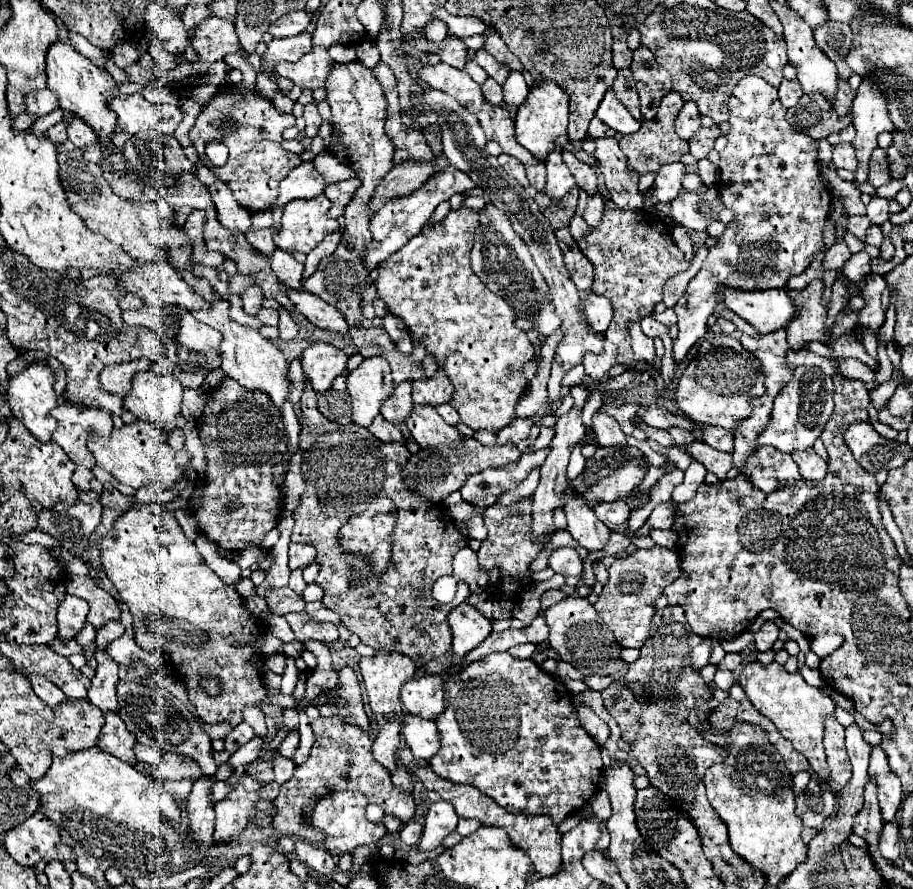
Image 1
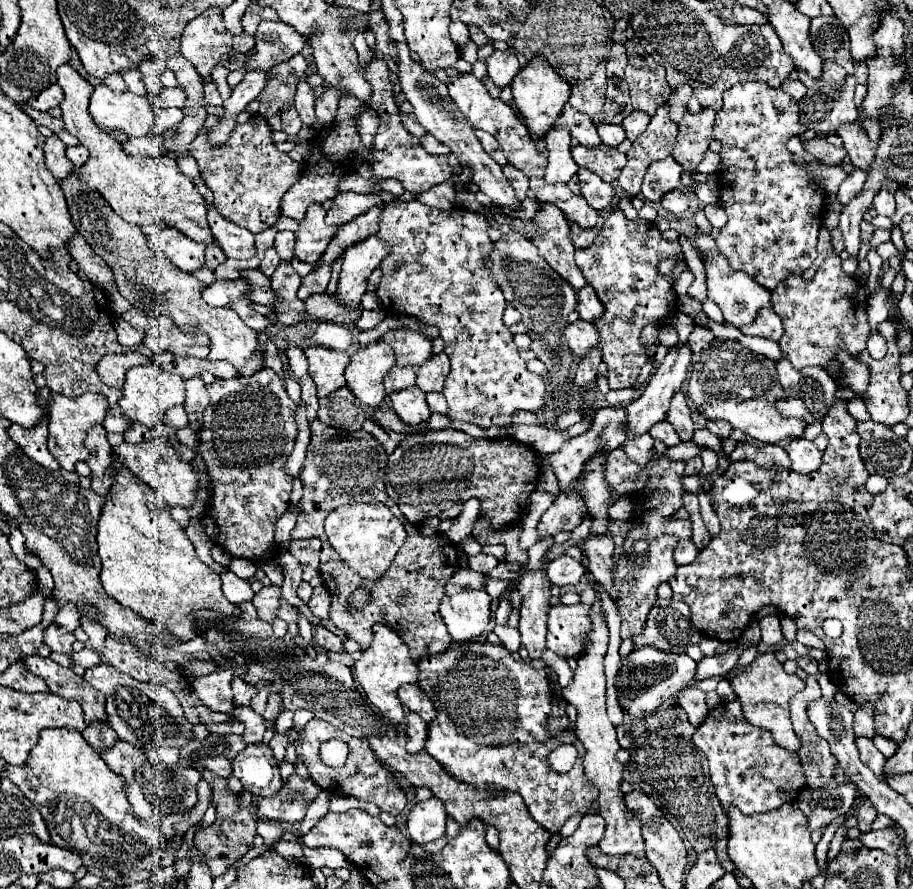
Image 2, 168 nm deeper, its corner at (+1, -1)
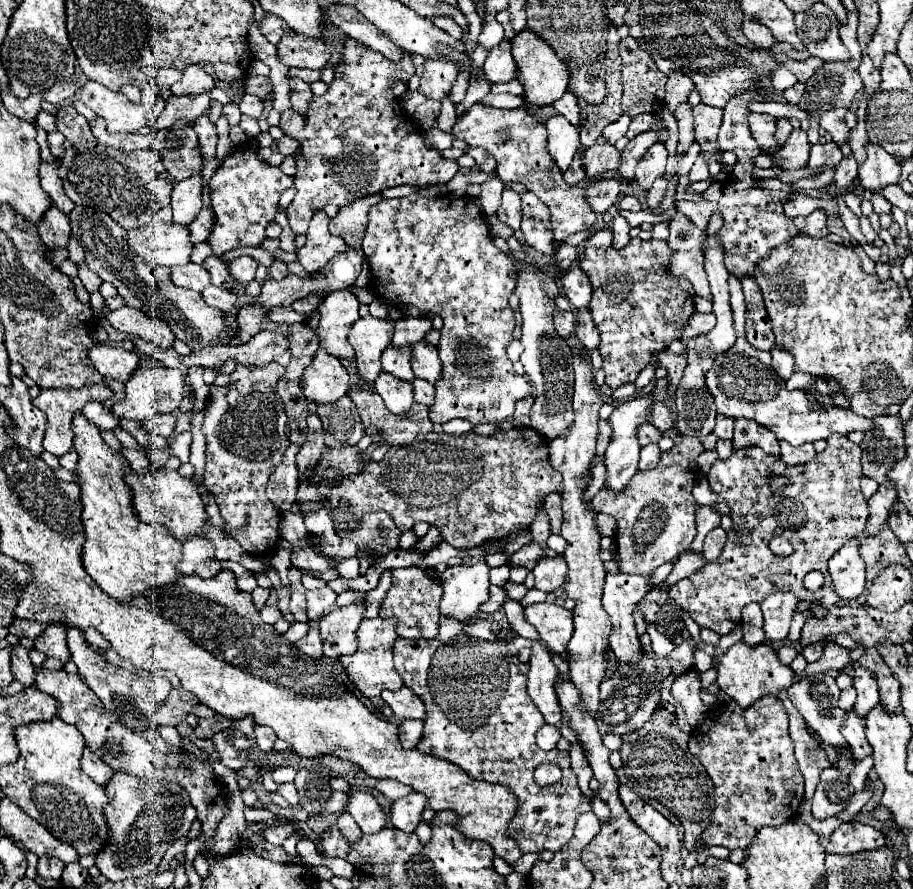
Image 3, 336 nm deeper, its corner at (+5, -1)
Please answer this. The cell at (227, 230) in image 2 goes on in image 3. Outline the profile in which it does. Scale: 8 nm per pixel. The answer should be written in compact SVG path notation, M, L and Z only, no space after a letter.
M239 256L235 260L229 262L229 270L233 272L233 276L243 284L247 286L253 278L255 278L255 270L257 270L257 262L251 258L251 256Z

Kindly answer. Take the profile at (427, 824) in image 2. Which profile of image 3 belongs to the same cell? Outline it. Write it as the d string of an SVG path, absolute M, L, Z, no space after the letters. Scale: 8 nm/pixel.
M413 792L401 800L395 800L391 806L391 824L399 830L403 830L405 834L413 834L417 830L417 826L421 824L421 814L425 810L425 796Z

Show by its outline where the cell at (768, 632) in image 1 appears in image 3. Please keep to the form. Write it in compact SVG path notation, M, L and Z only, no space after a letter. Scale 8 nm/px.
M777 592L773 596L767 596L765 602L761 602L761 610L765 616L763 632L769 642L785 640L797 602L799 602L799 598L795 598L793 594L787 594L787 592Z

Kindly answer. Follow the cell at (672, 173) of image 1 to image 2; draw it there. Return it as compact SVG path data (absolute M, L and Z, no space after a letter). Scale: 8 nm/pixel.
M667 156L663 160L655 160L649 164L647 174L641 184L641 194L649 202L659 202L661 196L673 188L679 188L681 178L681 164L673 160L673 156Z

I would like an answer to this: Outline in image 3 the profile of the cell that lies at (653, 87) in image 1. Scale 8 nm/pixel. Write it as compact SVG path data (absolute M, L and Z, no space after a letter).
M627 36L619 42L619 54L623 60L623 112L627 116L637 116L637 114L645 114L645 112L659 112L663 108L663 96L665 96L665 82L667 76L661 74L653 62L653 58L643 52L637 44L637 40L633 36Z

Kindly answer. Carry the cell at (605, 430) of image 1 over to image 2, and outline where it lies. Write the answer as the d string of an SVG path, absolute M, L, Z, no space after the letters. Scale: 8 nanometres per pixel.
M649 434L639 436L637 440L625 442L623 448L625 448L627 456L639 466L645 466L653 458L653 438Z

